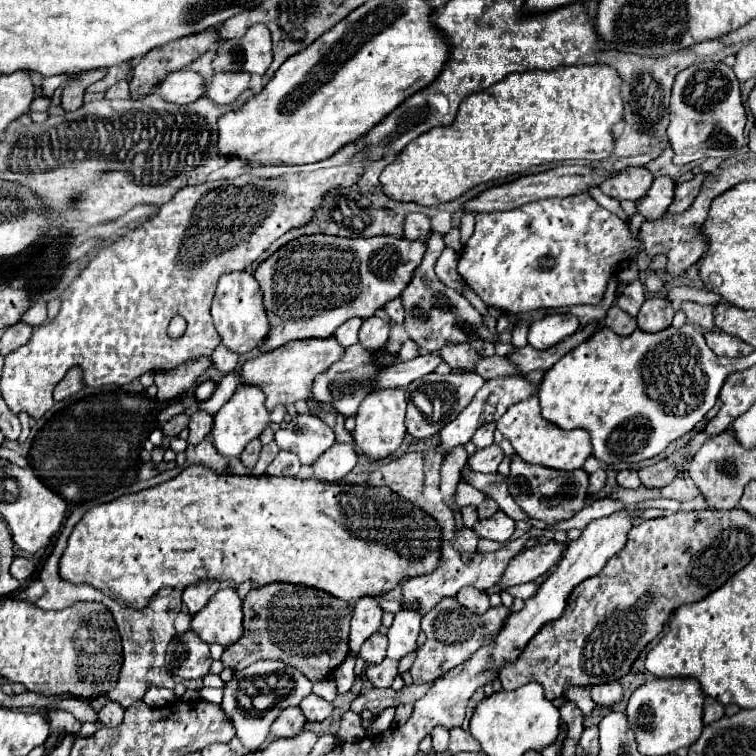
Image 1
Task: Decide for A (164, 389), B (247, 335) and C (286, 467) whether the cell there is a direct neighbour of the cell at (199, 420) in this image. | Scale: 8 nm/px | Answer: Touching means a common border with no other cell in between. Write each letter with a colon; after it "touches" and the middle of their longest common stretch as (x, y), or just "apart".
A: apart
B: apart
C: apart

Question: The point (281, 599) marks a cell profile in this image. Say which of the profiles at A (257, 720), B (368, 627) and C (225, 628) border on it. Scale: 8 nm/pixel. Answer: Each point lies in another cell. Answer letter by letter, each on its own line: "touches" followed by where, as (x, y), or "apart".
A: touches (280, 661)
B: touches (349, 629)
C: touches (241, 624)

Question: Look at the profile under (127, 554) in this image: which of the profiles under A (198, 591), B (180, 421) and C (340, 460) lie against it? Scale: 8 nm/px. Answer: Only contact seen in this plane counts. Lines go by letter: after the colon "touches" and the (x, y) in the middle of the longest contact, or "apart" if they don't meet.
A: touches (204, 579)
B: apart
C: touches (327, 481)

